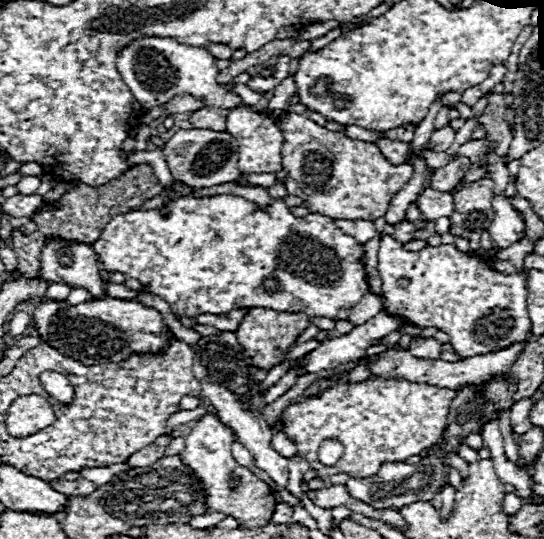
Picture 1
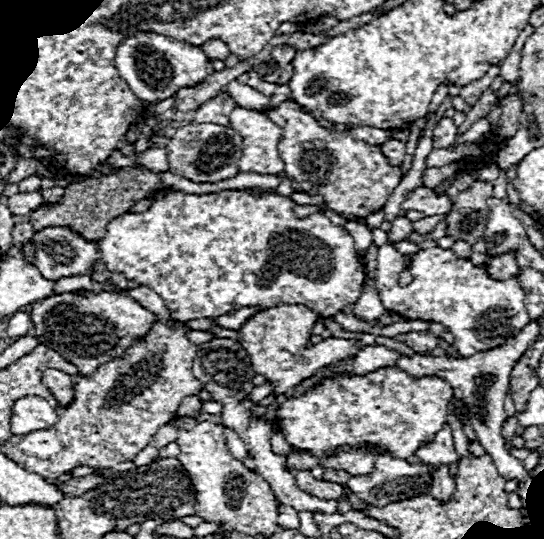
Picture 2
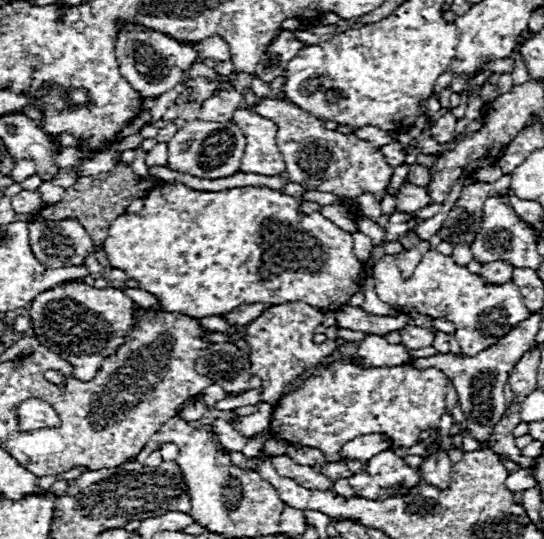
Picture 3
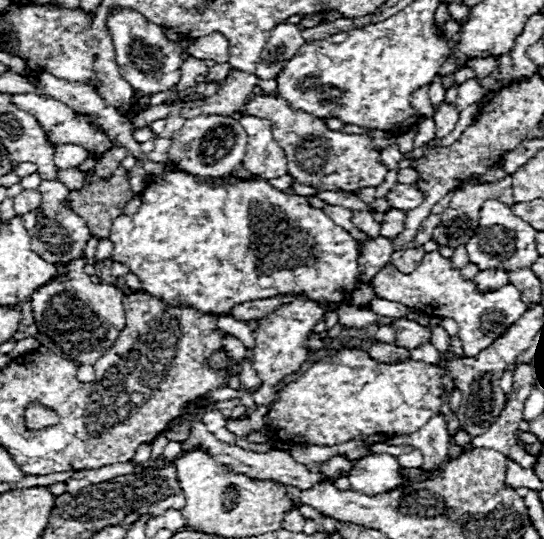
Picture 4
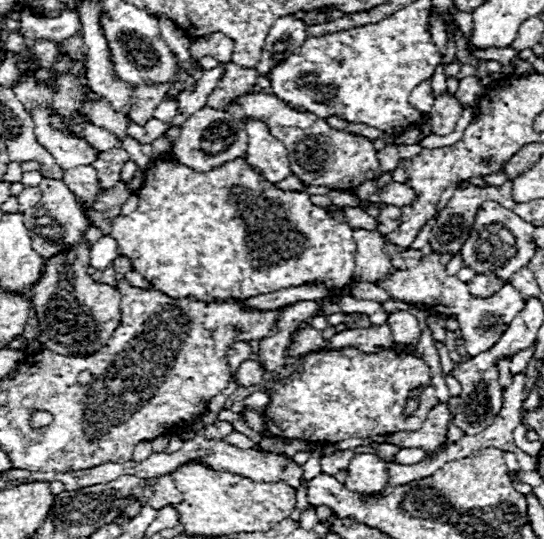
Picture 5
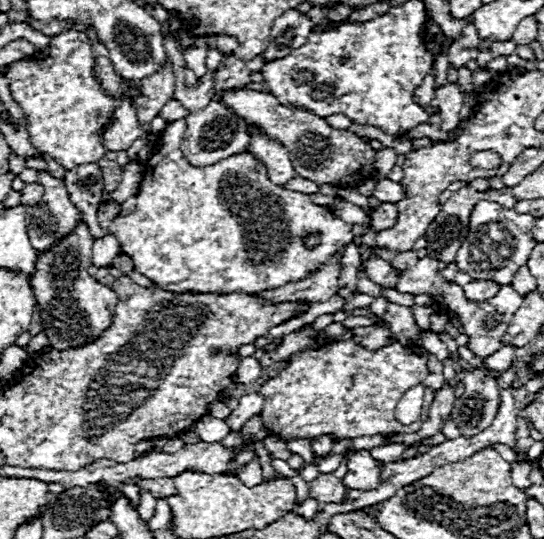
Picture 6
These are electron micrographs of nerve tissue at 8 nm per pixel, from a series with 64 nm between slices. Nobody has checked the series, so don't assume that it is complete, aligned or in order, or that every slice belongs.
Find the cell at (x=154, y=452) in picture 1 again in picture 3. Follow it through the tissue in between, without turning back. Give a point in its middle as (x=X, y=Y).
(x=228, y=501)

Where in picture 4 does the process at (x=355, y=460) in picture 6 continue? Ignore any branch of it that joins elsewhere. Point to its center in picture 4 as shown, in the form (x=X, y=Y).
(x=378, y=474)

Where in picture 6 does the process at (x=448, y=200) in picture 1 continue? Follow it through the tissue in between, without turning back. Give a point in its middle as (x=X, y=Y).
(x=388, y=192)

